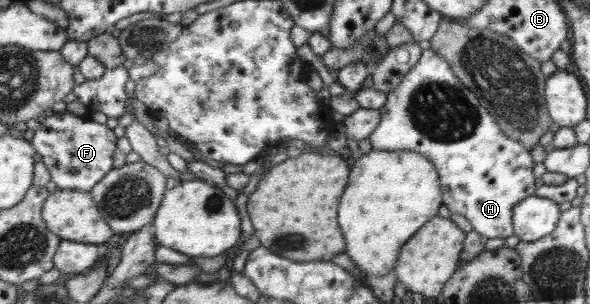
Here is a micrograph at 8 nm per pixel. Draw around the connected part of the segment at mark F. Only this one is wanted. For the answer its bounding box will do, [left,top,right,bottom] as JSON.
[31,111,118,191]

